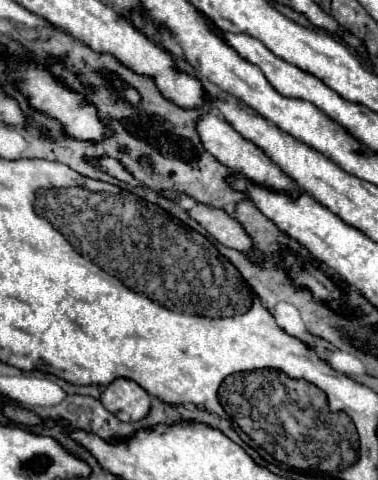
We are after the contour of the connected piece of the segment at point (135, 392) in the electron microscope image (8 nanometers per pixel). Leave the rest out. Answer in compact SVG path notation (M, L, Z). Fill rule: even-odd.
M116 378L114 382L110 382L104 388L100 402L122 422L136 422L150 410L148 392L128 378Z

